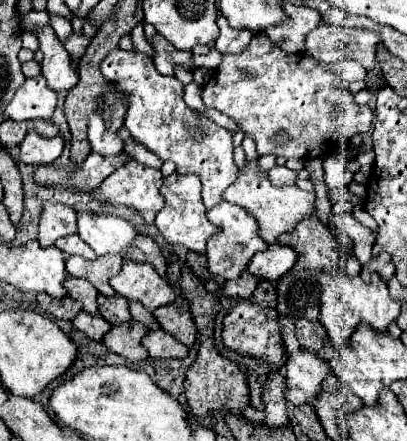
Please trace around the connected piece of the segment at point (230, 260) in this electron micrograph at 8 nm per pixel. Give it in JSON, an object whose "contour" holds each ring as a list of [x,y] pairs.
{"contour":[[[228,201],[214,207],[214,211],[208,213],[208,219],[210,219],[210,223],[214,223],[220,229],[218,235],[214,235],[210,239],[208,249],[206,249],[208,271],[214,273],[214,275],[220,275],[224,279],[238,279],[240,273],[248,267],[254,253],[268,249],[266,241],[258,233],[258,223],[250,213],[246,213],[246,209],[242,209],[238,205],[232,205]]]}

